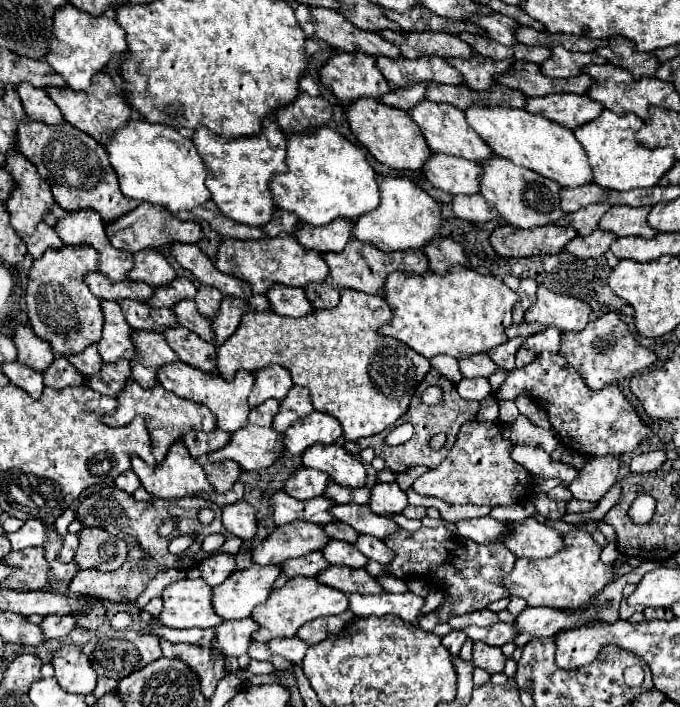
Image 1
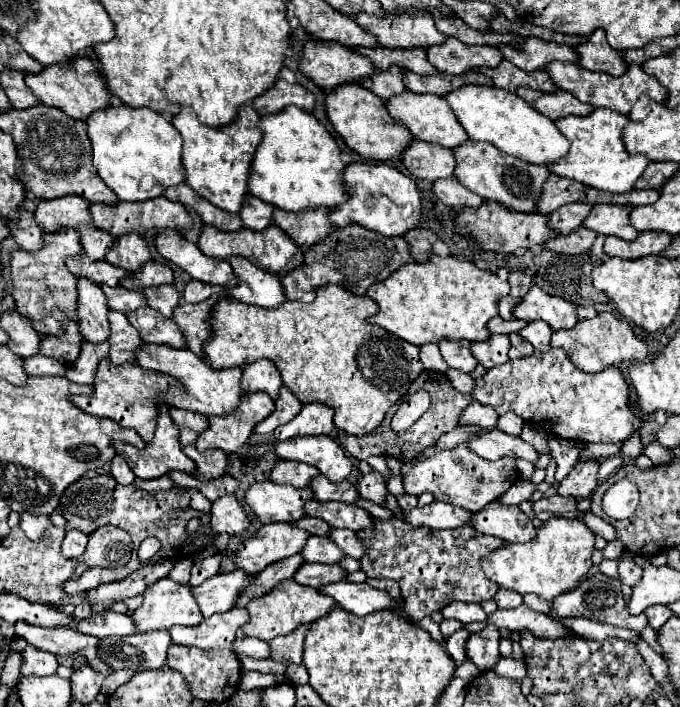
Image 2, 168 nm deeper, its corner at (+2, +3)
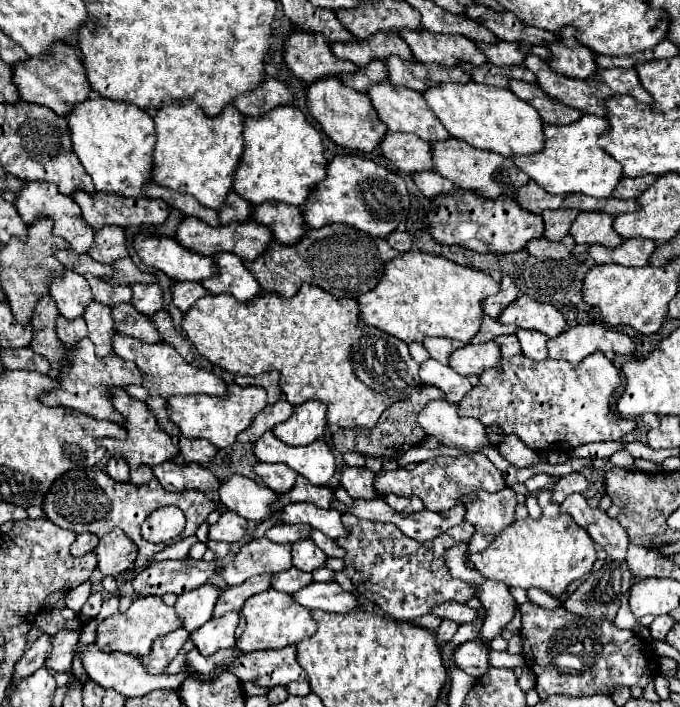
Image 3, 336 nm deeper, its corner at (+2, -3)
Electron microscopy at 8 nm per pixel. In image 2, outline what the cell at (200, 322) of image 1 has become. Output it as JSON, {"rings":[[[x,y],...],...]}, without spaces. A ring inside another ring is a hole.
{"rings":[[[163,285],[163,287],[149,287],[143,291],[147,295],[147,303],[149,307],[157,309],[163,317],[169,317],[173,315],[173,309],[179,305],[181,301],[181,295],[179,291],[173,287],[173,285]]]}

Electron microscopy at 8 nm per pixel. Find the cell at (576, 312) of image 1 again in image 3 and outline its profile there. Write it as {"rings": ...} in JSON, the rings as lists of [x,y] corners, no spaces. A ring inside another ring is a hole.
{"rings":[[[521,295],[511,305],[507,305],[497,321],[505,325],[517,325],[519,329],[541,331],[547,337],[557,337],[567,329],[565,317],[559,309],[549,303],[539,303],[527,295]]]}

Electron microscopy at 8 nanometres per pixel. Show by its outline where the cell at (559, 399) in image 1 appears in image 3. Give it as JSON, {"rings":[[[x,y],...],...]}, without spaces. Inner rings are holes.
{"rings":[[[593,353],[591,357],[585,357],[581,363],[573,365],[559,359],[543,359],[543,361],[531,361],[525,355],[515,357],[501,357],[499,365],[485,369],[479,375],[479,385],[475,385],[463,401],[457,405],[459,417],[473,417],[479,419],[485,427],[497,425],[503,435],[517,435],[529,449],[533,451],[567,451],[575,449],[585,443],[593,441],[617,441],[625,433],[633,431],[635,421],[621,419],[611,411],[611,395],[621,383],[617,369],[603,353]]]}

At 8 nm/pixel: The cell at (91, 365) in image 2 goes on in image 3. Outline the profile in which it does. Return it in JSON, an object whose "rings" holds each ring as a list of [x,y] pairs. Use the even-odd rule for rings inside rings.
{"rings":[[[59,315],[57,317],[57,333],[59,333],[59,339],[63,343],[73,345],[73,341],[79,341],[81,337],[87,337],[87,327],[85,327],[83,317],[77,317],[75,321],[67,321],[67,317]]]}

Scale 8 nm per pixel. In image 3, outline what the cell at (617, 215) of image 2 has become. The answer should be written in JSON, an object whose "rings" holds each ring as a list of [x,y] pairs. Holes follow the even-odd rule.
{"rings":[[[579,213],[569,229],[569,235],[577,243],[599,243],[607,249],[623,243],[623,239],[613,231],[613,217],[607,213]]]}

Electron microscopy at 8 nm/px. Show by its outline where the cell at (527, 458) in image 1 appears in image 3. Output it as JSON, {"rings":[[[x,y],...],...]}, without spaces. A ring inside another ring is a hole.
{"rings":[[[431,401],[431,405],[423,407],[417,415],[417,423],[427,435],[437,437],[441,443],[453,449],[469,453],[489,445],[481,421],[459,417],[457,407],[449,405],[447,401]]]}

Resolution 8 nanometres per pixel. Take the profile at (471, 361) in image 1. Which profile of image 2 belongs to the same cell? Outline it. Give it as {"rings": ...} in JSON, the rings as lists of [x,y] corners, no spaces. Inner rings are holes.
{"rings":[[[441,341],[439,349],[441,349],[441,355],[447,361],[447,365],[453,369],[471,373],[479,365],[479,361],[471,355],[469,341]]]}

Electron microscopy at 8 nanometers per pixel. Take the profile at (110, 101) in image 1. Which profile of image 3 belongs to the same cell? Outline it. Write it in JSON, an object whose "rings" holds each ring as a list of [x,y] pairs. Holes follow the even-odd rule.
{"rings":[[[57,43],[51,47],[49,57],[29,57],[27,61],[21,61],[17,67],[13,67],[13,83],[19,91],[19,97],[27,103],[43,105],[57,115],[69,113],[75,103],[85,101],[89,97],[89,81],[83,69],[83,63],[79,61],[79,55],[69,43]]]}

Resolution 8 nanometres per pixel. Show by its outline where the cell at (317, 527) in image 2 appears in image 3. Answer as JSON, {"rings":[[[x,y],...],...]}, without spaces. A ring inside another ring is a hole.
{"rings":[[[303,523],[275,525],[265,533],[265,537],[269,541],[273,541],[273,543],[295,543],[299,539],[307,539],[309,531],[311,531],[311,525],[303,525]]]}

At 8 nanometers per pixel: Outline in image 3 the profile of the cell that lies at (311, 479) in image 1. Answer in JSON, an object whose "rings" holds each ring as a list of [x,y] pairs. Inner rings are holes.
{"rings":[[[255,463],[255,473],[261,477],[261,481],[271,487],[275,493],[287,493],[293,485],[295,485],[295,479],[297,479],[297,473],[287,467],[287,465],[271,465],[271,463]]]}

